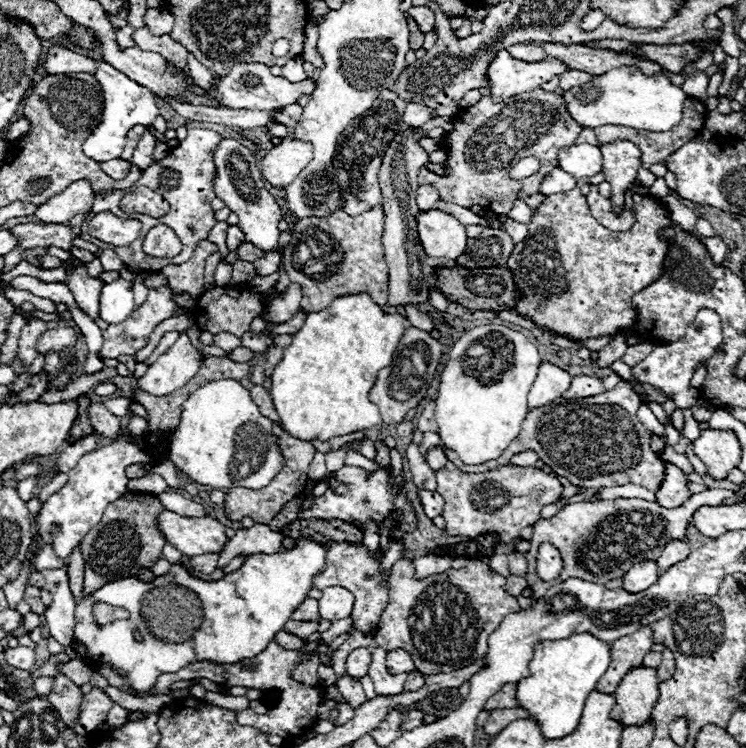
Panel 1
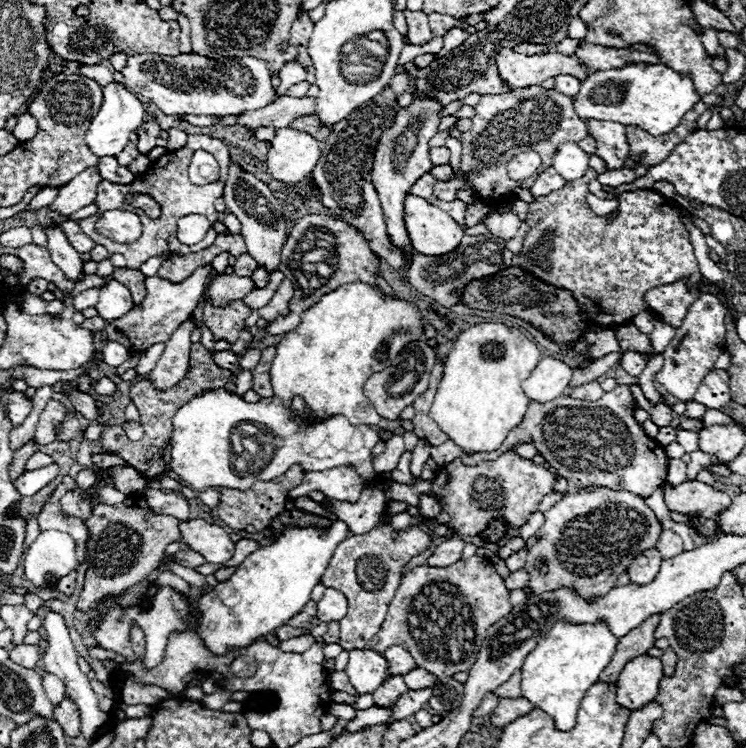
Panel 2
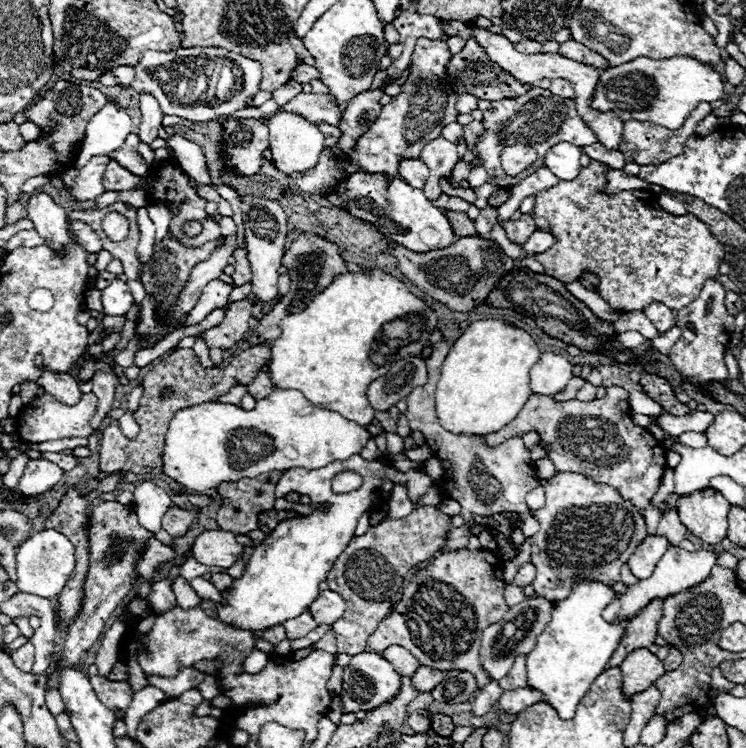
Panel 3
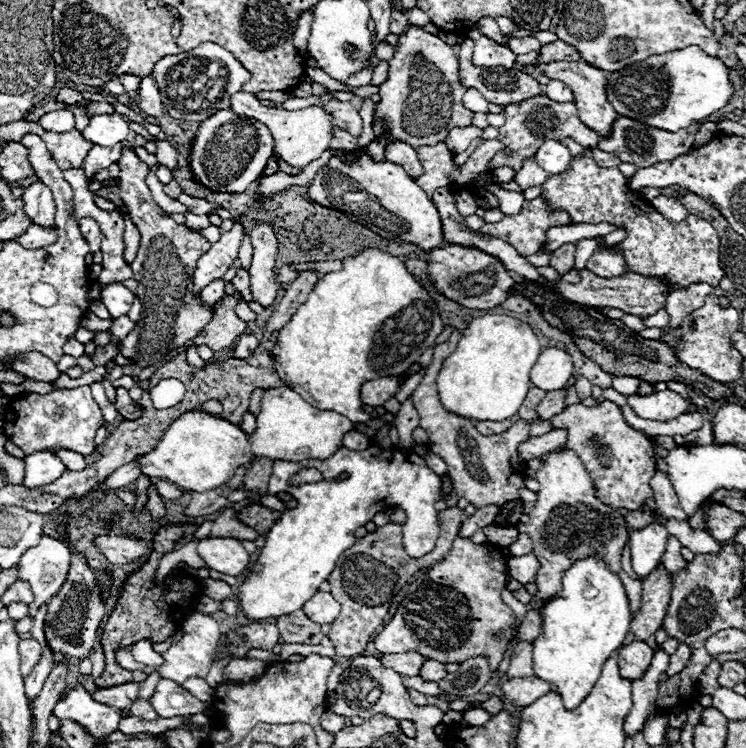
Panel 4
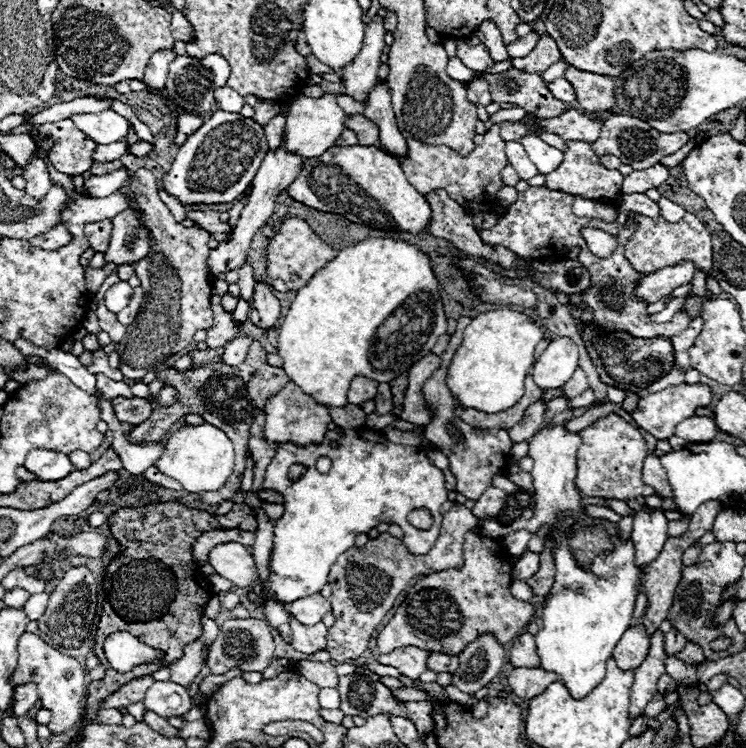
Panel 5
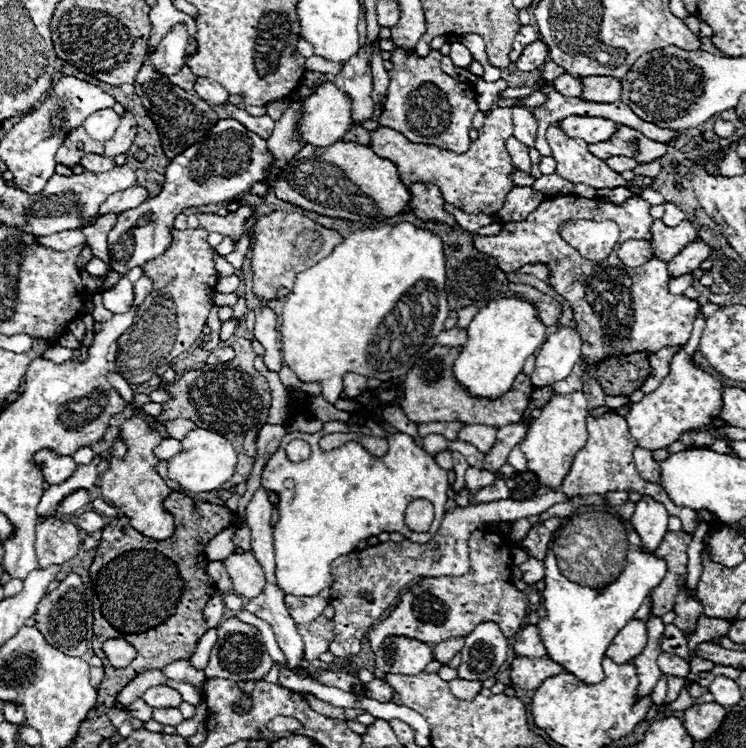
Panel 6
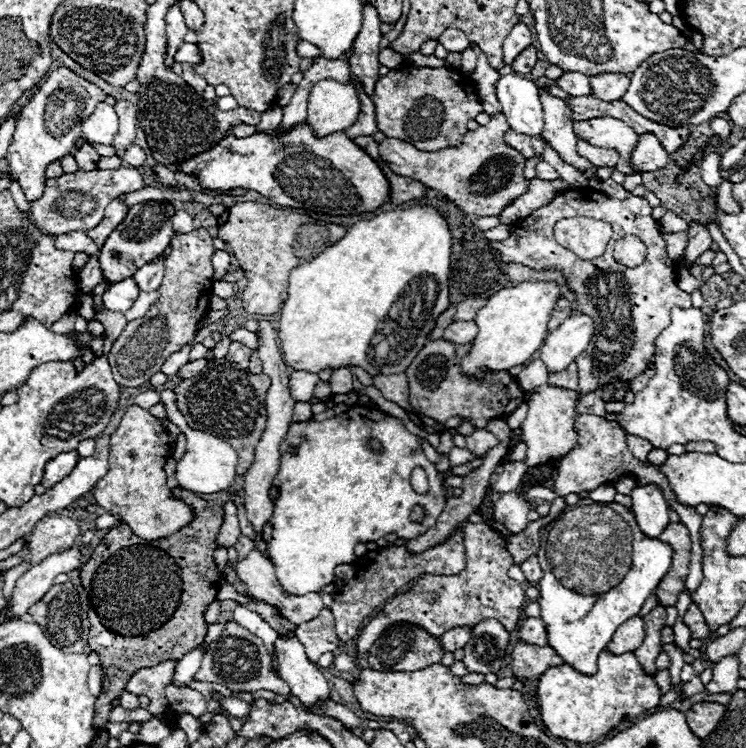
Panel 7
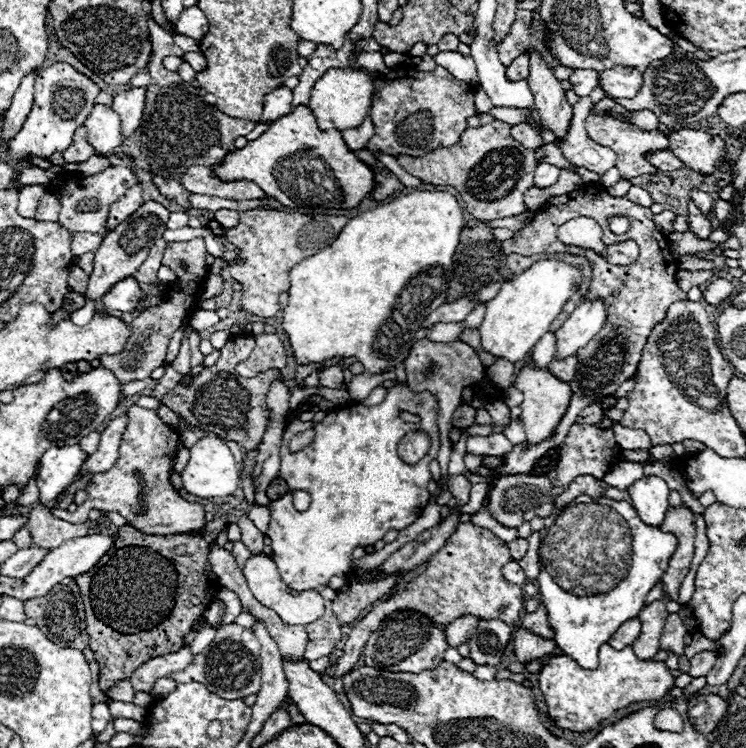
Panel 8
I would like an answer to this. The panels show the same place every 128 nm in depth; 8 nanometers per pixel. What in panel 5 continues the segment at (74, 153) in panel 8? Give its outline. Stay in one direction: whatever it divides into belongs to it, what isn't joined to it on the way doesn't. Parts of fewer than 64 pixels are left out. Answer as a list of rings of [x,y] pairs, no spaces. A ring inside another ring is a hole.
[[[120,160],[110,162],[110,164],[98,164],[98,162],[92,162],[92,166],[90,166],[90,174],[96,174],[96,176],[100,176],[100,174],[108,174],[108,172],[118,170],[120,166],[122,166]]]

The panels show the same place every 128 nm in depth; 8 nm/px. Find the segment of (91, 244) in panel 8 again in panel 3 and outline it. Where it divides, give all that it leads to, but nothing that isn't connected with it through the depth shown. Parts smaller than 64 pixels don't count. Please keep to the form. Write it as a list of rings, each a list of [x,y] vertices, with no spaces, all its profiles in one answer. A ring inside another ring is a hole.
[[[22,230],[18,234],[14,234],[8,244],[6,244],[6,250],[14,250],[18,246],[26,246],[26,248],[34,248],[34,246],[42,246],[44,244],[44,238],[36,232],[36,230]]]

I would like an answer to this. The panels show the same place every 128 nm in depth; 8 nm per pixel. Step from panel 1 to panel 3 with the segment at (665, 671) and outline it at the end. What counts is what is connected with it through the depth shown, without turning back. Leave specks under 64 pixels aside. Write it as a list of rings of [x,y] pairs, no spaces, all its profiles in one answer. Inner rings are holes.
[[[672,648],[670,654],[664,658],[664,670],[666,670],[666,672],[678,670],[680,664],[682,664],[682,652],[678,652],[676,648]]]

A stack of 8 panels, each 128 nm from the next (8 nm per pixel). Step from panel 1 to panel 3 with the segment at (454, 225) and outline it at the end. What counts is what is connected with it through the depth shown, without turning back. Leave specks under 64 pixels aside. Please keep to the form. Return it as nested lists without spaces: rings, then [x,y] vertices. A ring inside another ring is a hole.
[[[364,170],[352,172],[326,200],[342,210],[348,210],[350,216],[372,224],[384,238],[412,250],[412,252],[430,252],[454,244],[456,236],[452,226],[442,210],[438,210],[420,188],[412,188],[402,178],[388,180],[386,174],[368,174]]]

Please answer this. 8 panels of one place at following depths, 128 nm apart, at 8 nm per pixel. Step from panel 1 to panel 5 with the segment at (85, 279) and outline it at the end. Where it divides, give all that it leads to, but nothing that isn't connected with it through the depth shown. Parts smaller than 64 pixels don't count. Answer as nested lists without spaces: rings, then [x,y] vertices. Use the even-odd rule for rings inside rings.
[[[42,156],[28,158],[26,166],[22,166],[22,178],[26,180],[26,192],[32,198],[42,198],[52,188],[52,178]]]

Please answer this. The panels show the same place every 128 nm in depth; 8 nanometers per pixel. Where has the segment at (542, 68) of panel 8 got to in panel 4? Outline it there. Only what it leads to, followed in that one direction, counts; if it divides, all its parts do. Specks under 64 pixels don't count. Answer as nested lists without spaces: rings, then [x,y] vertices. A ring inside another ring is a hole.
[[[590,148],[580,156],[574,156],[570,168],[560,174],[552,174],[542,184],[542,196],[550,200],[552,208],[568,210],[572,222],[612,222],[616,228],[626,228],[628,236],[618,244],[624,252],[630,272],[642,276],[666,276],[672,282],[672,290],[686,288],[694,282],[706,282],[718,286],[724,272],[720,268],[720,238],[716,230],[704,218],[690,214],[682,222],[670,222],[656,212],[644,198],[634,194],[626,186],[626,178],[618,168],[600,168]]]

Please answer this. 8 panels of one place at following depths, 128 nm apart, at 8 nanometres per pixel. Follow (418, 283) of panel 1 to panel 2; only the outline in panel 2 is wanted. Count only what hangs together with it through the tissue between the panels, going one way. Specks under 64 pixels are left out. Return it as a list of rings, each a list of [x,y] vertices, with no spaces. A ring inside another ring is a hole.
[[[412,90],[412,102],[406,108],[398,108],[394,116],[394,124],[378,138],[374,148],[374,168],[372,168],[372,184],[378,192],[382,210],[384,210],[384,222],[390,234],[390,240],[394,246],[404,248],[406,252],[414,252],[404,228],[404,198],[410,192],[412,184],[432,168],[430,156],[428,156],[428,140],[438,132],[440,116],[438,112],[444,106],[438,104],[434,98],[416,96]]]

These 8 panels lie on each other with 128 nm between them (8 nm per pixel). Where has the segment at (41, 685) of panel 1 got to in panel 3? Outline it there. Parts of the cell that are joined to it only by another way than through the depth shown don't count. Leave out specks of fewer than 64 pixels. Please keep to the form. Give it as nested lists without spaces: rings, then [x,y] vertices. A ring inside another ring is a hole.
[[[52,690],[52,692],[46,694],[46,704],[48,704],[48,708],[50,708],[50,712],[52,712],[54,716],[58,716],[58,714],[64,712],[64,704],[62,704],[62,700],[60,700],[58,690],[56,690],[56,692]]]

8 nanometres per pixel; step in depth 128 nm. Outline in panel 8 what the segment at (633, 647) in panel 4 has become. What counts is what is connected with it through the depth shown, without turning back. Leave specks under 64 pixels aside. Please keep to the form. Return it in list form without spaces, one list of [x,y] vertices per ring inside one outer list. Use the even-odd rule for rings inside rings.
[[[626,620],[626,624],[622,624],[622,628],[618,628],[618,632],[608,640],[608,644],[616,650],[622,650],[626,646],[630,646],[640,634],[640,620]]]

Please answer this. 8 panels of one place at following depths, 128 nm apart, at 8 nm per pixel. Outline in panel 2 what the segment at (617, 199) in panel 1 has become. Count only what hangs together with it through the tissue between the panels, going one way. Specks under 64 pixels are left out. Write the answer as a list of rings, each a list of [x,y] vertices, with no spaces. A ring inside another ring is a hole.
[[[586,120],[590,136],[594,136],[598,150],[596,156],[600,156],[608,170],[622,168],[624,160],[628,158],[628,142],[624,134],[624,124],[610,124],[610,122],[598,122],[598,120]]]

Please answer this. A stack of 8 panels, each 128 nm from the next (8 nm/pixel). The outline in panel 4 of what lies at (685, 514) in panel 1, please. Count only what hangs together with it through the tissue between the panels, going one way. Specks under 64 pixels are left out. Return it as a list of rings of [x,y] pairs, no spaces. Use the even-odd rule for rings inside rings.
[[[556,448],[540,458],[544,460],[544,464],[534,476],[540,482],[538,500],[532,506],[530,522],[516,524],[520,532],[526,532],[534,540],[534,556],[540,562],[538,574],[534,576],[538,584],[536,596],[540,600],[548,600],[556,596],[562,590],[562,582],[560,582],[562,572],[572,566],[572,560],[596,554],[612,568],[612,572],[622,576],[622,584],[626,588],[630,608],[632,612],[638,612],[642,606],[642,584],[638,580],[628,578],[620,568],[620,552],[628,540],[628,532],[626,532],[628,524],[624,520],[626,510],[610,508],[594,496],[594,486],[588,478],[588,472],[572,450]]]

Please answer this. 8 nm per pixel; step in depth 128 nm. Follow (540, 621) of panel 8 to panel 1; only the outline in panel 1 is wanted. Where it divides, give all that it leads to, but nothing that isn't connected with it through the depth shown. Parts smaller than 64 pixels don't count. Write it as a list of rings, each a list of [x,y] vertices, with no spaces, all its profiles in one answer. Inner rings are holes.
[[[506,684],[500,692],[496,692],[486,704],[484,710],[494,710],[494,708],[516,708],[516,684]]]

